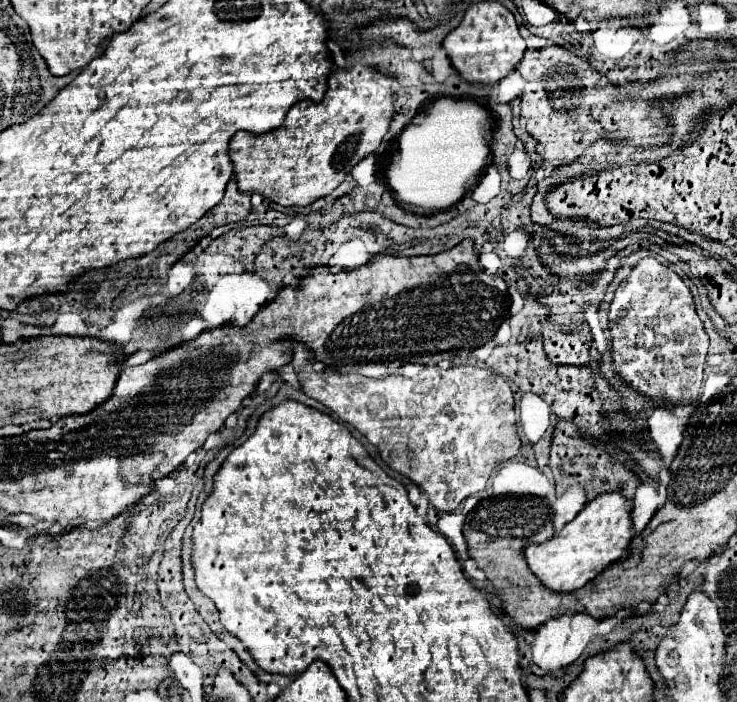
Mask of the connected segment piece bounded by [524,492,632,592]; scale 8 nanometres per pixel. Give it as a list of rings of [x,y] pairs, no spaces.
[[[618,492],[598,496],[588,502],[572,522],[568,522],[558,534],[544,544],[530,544],[524,550],[528,568],[532,574],[554,592],[572,592],[590,582],[602,568],[626,556],[632,540],[632,520],[626,498]]]

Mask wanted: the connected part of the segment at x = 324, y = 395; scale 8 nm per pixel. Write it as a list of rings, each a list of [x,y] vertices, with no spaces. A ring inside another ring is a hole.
[[[302,342],[292,344],[292,366],[298,374],[298,382],[302,390],[328,406],[340,420],[350,422],[360,434],[364,434],[378,450],[382,460],[396,472],[408,476],[414,484],[418,484],[426,494],[432,506],[440,512],[454,510],[464,498],[474,496],[476,492],[486,488],[488,476],[492,470],[520,452],[520,438],[516,432],[516,414],[514,414],[514,398],[510,384],[492,370],[478,366],[424,366],[422,372],[414,378],[404,376],[386,376],[382,380],[366,378],[352,372],[318,372],[314,366],[312,350],[308,350]]]

